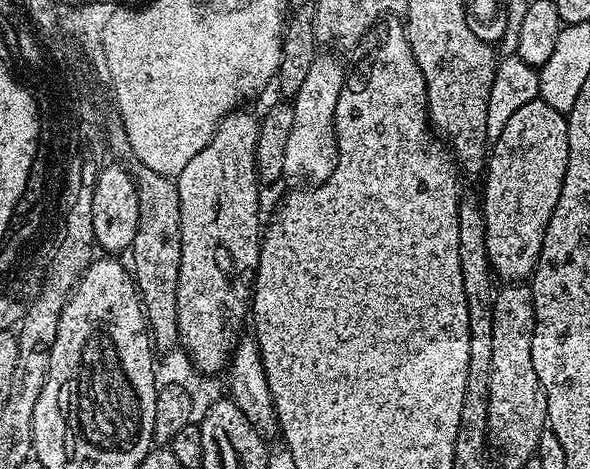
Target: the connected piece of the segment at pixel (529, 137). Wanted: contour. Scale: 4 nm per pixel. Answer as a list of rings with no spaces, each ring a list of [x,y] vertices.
[[[542,99],[525,103],[505,123],[501,139],[490,146],[489,153],[485,161],[487,186],[481,192],[487,258],[496,278],[523,283],[535,272],[553,207],[561,199],[561,183],[569,163],[567,118]]]

